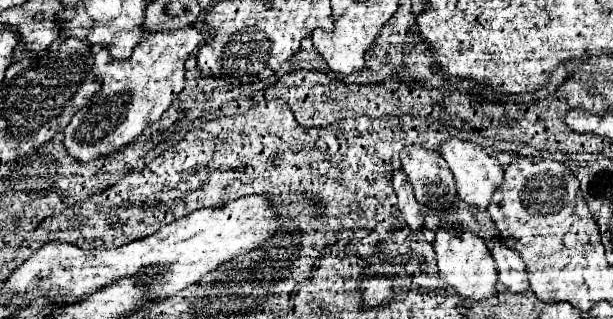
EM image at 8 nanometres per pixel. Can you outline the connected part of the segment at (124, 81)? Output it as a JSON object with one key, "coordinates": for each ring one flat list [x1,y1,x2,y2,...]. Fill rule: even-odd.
{"coordinates":[[192,26,174,32,154,32,136,45,132,57,124,60,112,58,108,50,102,48,92,64,92,72,102,81,102,88,66,126,62,140,66,154,78,162,96,164,96,160,108,160,108,156,124,152,128,144,134,146,134,152,146,154,152,154,154,148,170,146,182,126,192,118,186,112,172,112,176,110,174,98,178,98,184,88,184,62,206,38,204,32],[190,32,196,34,196,42,190,42]]}

